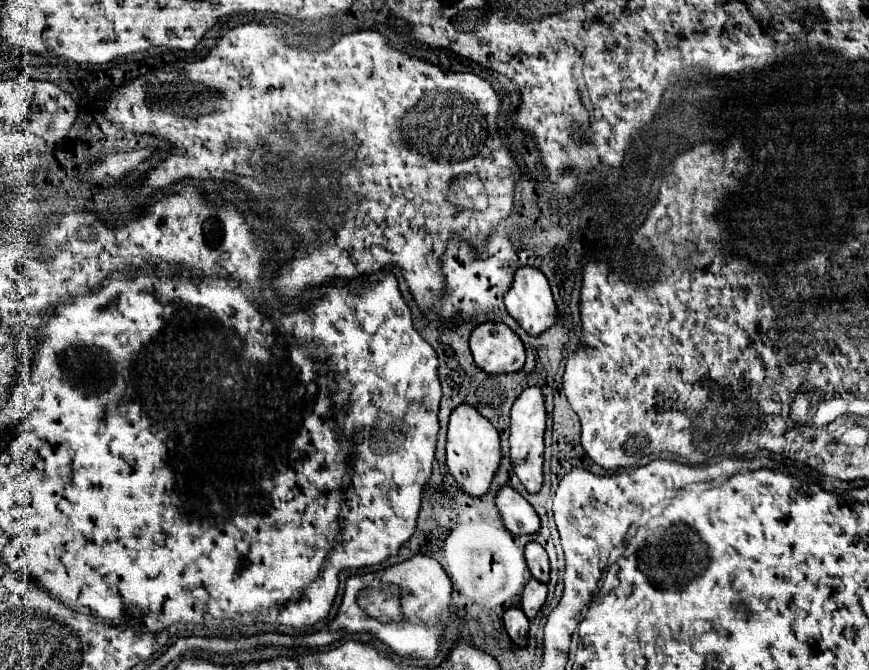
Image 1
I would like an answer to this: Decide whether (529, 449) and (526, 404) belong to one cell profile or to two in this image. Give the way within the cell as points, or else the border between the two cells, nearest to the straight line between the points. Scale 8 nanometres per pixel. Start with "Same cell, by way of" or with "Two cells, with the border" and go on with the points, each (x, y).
Same cell, by way of (523, 427)

